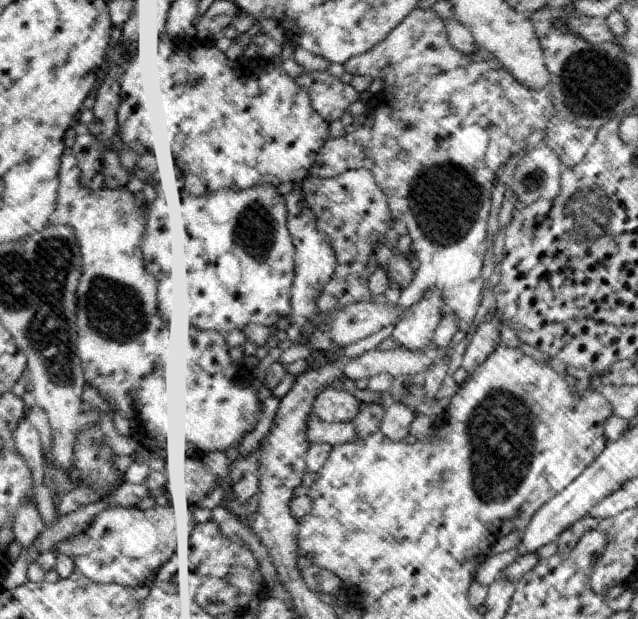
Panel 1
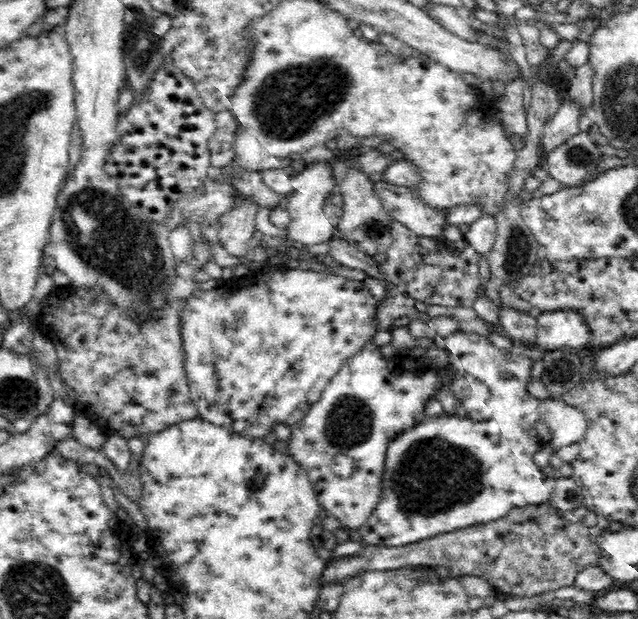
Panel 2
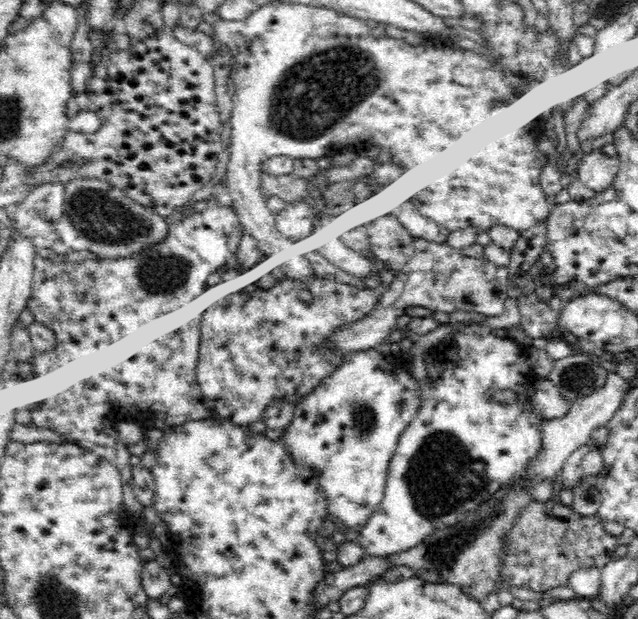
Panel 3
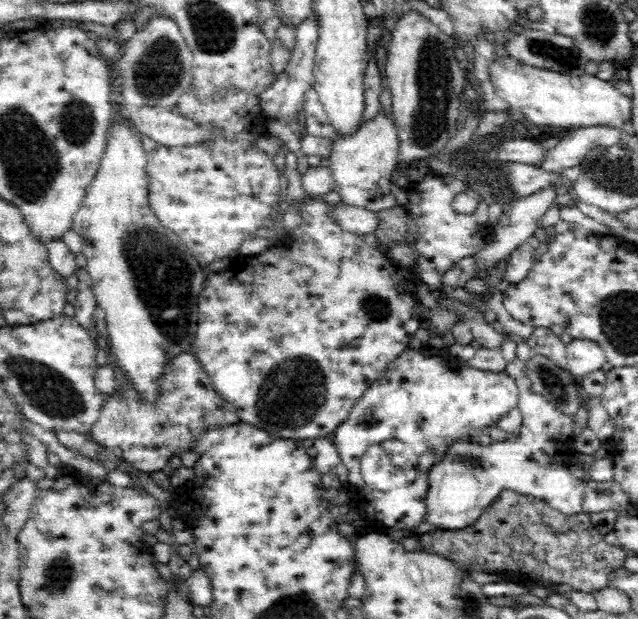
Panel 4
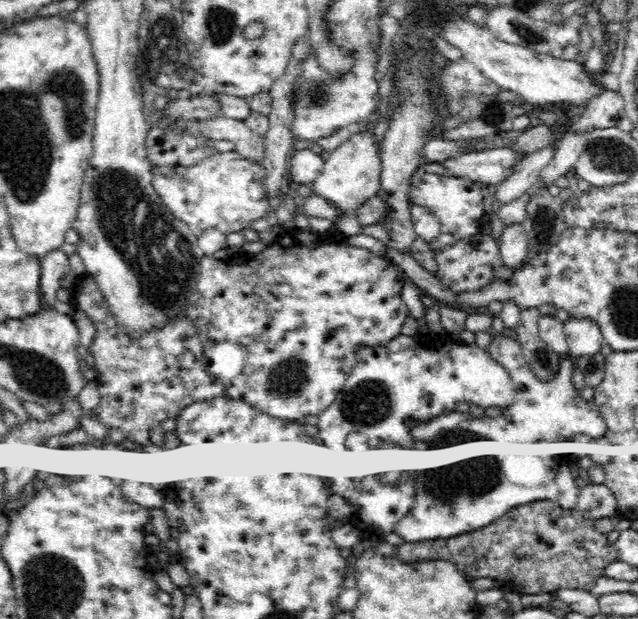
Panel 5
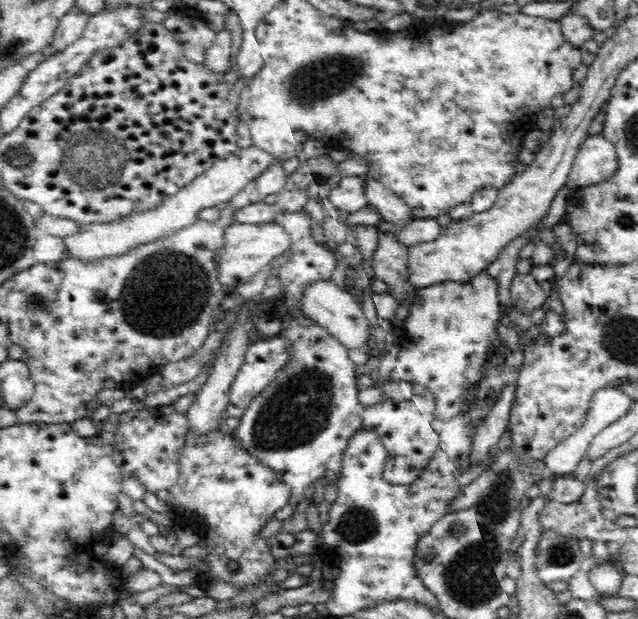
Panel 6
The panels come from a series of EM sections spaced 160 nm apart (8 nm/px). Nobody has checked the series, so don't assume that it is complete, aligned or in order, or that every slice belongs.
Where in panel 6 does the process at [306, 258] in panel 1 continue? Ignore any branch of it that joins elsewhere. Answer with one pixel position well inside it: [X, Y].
[265, 357]

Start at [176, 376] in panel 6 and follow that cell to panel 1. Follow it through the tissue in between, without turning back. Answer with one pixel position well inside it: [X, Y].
[351, 211]

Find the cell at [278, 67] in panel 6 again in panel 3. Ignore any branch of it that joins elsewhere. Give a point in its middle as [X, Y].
[309, 83]

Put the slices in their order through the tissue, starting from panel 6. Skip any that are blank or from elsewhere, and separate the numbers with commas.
6, 1, 3, 2, 5, 4

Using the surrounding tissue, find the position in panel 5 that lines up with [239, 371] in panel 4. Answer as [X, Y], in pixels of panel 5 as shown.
[239, 356]

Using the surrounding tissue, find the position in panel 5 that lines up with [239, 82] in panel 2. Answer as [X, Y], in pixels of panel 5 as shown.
[269, 74]

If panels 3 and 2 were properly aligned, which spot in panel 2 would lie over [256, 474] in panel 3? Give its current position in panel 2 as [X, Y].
[238, 472]

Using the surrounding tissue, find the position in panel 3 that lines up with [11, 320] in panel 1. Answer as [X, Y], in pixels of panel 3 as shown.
[509, 552]

